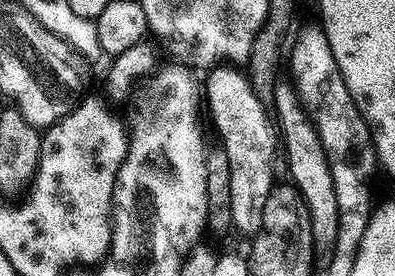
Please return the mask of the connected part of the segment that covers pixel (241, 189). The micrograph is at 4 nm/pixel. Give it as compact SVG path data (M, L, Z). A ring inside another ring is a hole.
M217 66L207 73L208 84L203 85L202 92L206 97L206 108L212 111L212 124L220 135L219 143L224 149L226 158L230 158L230 214L232 227L238 233L255 237L262 226L262 210L266 206L266 198L270 198L270 190L274 183L272 177L272 163L278 156L278 132L274 127L273 117L269 109L254 94L252 84L247 75L236 66Z

